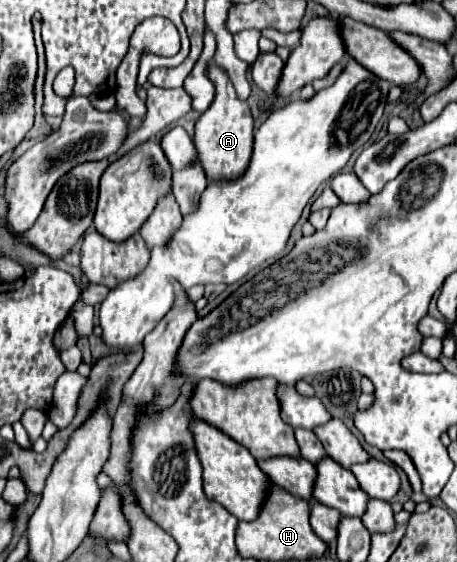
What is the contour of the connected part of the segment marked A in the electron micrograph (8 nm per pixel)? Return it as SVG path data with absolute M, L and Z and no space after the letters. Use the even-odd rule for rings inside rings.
M210 62L206 68L206 74L216 88L216 96L214 96L210 108L196 122L194 146L196 146L200 164L208 176L208 180L238 178L250 164L250 156L252 156L252 142L254 142L252 114L250 114L248 104L236 96L236 90L234 90L228 74L224 72L224 68L220 68L216 62Z

